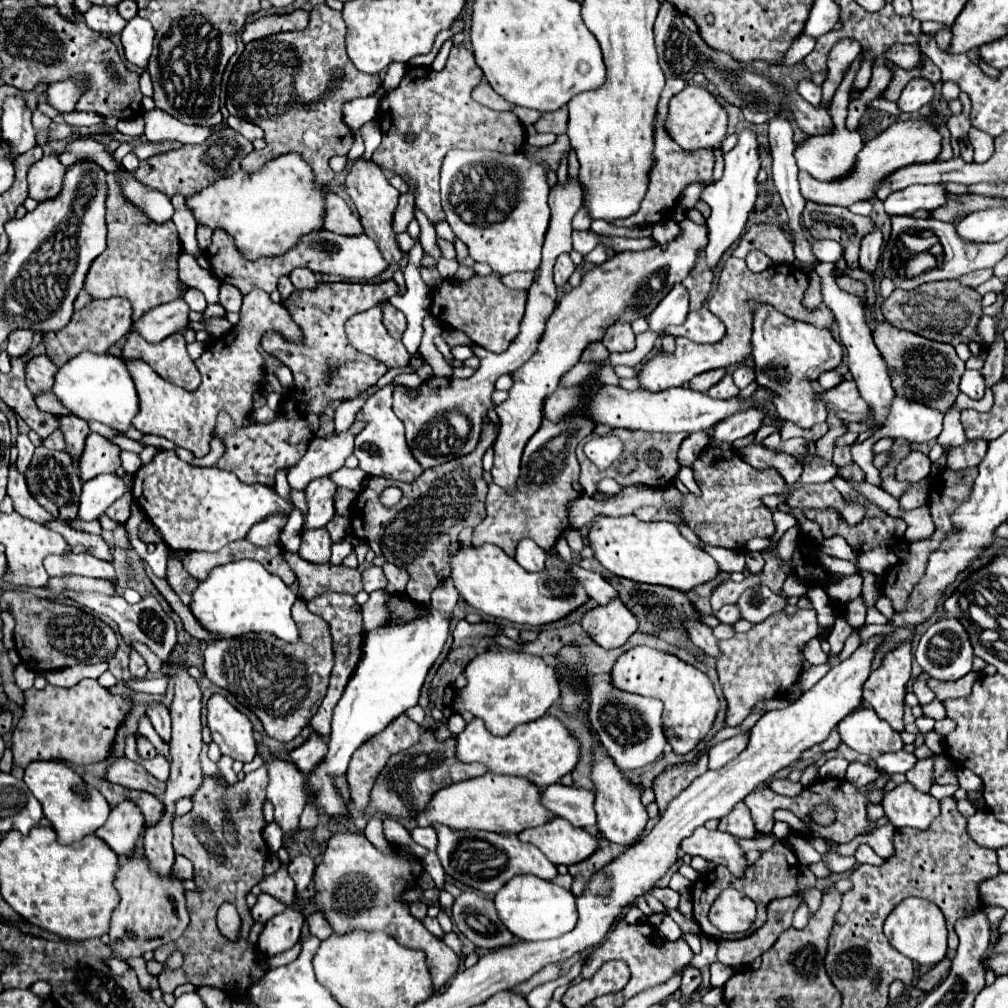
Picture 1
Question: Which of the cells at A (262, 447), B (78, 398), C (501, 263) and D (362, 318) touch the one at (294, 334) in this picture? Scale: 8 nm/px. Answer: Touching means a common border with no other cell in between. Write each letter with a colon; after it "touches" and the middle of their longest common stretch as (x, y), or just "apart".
A: touches (281, 334)
B: touches (136, 394)
C: apart
D: apart

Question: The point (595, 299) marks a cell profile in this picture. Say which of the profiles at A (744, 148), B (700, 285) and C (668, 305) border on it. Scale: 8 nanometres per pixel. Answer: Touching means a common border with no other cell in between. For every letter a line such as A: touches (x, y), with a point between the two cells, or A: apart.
A: touches (708, 237)
B: touches (692, 267)
C: touches (663, 298)

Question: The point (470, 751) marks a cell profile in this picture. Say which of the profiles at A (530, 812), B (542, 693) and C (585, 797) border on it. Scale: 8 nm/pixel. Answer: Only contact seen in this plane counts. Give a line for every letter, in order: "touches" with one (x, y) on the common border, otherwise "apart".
A: touches (515, 776)
B: touches (511, 730)
C: touches (550, 784)

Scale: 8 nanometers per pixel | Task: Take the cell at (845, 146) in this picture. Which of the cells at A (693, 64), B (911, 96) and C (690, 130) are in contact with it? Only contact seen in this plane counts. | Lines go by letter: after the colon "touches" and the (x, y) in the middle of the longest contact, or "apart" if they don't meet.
A: touches (817, 135)
B: apart
C: apart

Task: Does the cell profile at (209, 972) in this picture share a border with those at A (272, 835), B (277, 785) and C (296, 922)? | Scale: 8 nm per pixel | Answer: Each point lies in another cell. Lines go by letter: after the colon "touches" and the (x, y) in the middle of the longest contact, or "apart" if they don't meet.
A: touches (263, 838)
B: touches (266, 781)
C: touches (260, 951)

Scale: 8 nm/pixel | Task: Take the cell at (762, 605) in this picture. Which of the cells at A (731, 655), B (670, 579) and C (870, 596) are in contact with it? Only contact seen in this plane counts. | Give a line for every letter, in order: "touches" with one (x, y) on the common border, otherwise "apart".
A: touches (769, 616)
B: apart
C: apart

